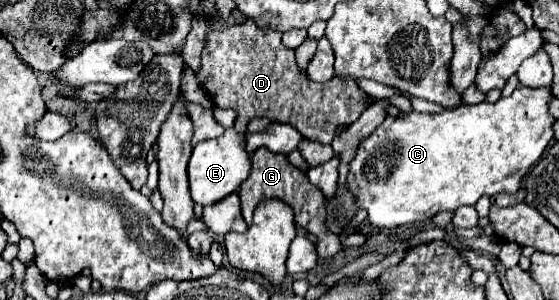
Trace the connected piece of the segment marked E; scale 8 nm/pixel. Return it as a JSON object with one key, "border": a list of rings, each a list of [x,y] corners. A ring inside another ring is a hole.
{"border":[[[227,129],[217,139],[197,143],[193,147],[189,161],[189,189],[193,203],[205,207],[231,195],[233,191],[239,189],[245,177],[249,177],[249,169],[251,169],[251,157],[249,153],[245,153],[245,149],[241,149],[241,133],[235,133],[235,129]]]}

